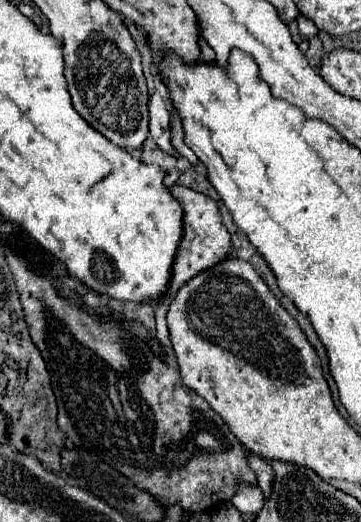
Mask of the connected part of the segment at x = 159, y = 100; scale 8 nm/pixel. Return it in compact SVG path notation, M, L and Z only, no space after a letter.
M155 91L149 97L149 133L155 139L155 143L167 151L173 153L173 145L171 145L171 125L169 125L169 111L167 105L163 101L163 97Z

